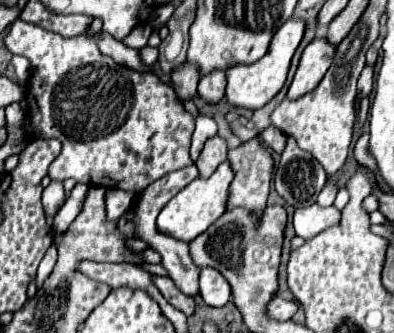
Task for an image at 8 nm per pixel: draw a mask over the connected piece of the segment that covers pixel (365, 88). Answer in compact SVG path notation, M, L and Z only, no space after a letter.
M364 66L360 78L358 78L358 98L366 98L372 90L372 76L374 76L374 68Z

